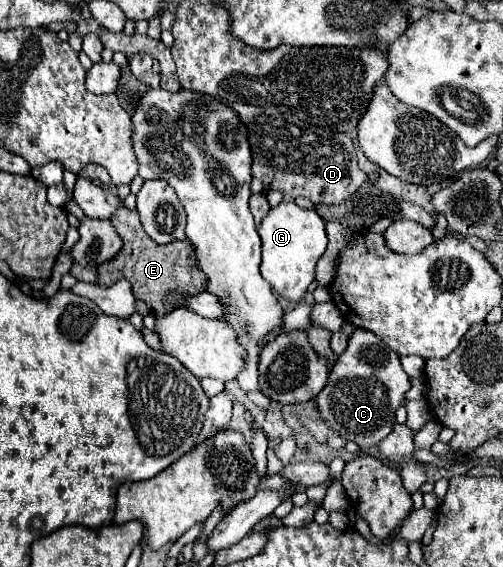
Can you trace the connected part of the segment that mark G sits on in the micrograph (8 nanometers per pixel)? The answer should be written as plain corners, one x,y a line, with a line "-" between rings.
281,201
277,207
269,209
269,213
261,219
257,229
259,229
259,237
261,237
261,275
263,275
263,279
279,295
285,295
287,299
299,301
303,297
303,293
307,291
307,285
315,279
315,265
327,247
327,235
325,235
323,219
313,209
301,209
295,203

